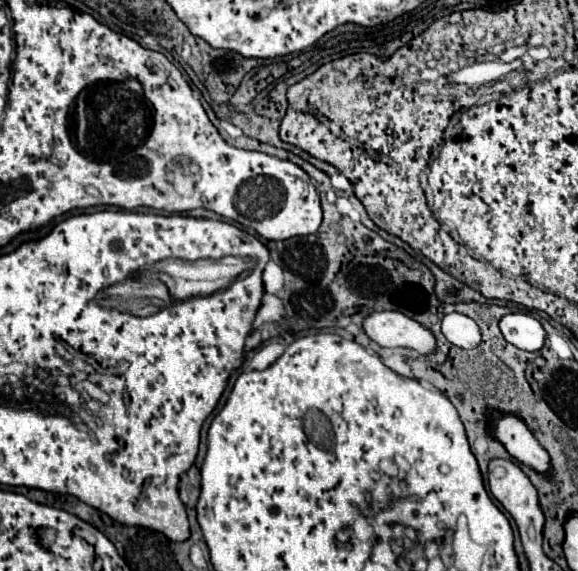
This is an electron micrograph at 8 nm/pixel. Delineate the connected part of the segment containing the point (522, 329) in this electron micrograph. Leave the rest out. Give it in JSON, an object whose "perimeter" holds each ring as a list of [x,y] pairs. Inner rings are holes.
{"perimeter":[[[510,312],[510,314],[502,316],[498,326],[500,326],[500,332],[504,334],[506,342],[510,342],[522,350],[536,352],[544,346],[546,332],[544,332],[542,324],[526,312]]]}

